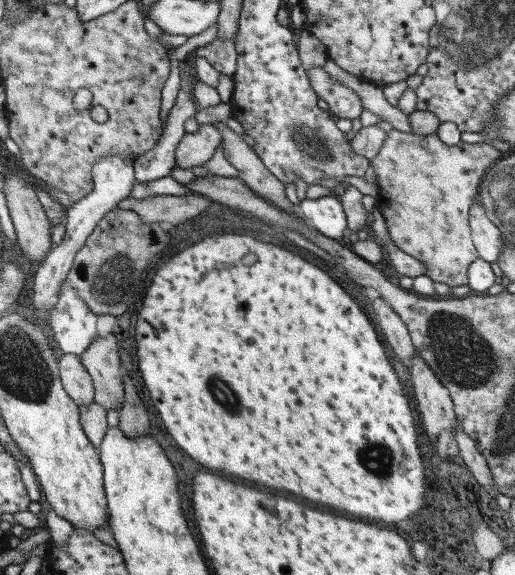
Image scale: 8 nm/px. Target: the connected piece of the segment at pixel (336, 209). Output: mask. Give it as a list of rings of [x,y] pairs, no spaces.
[[[324,196],[318,199],[304,199],[299,203],[302,217],[324,236],[337,239],[344,236],[348,228],[343,204],[336,197]]]

